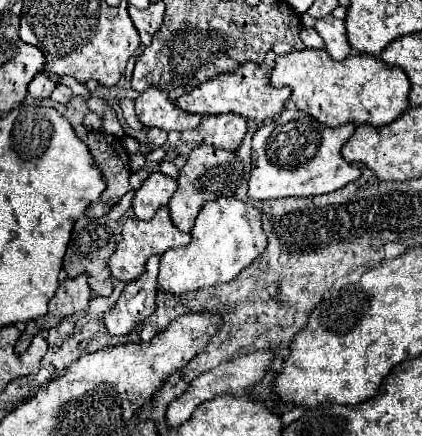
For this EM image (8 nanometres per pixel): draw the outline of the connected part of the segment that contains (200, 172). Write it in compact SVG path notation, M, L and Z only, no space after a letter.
M200 145L196 149L192 149L186 159L186 165L180 169L178 189L168 203L174 225L180 231L186 231L186 233L192 231L194 219L200 213L202 205L208 201L214 201L218 197L232 197L234 191L238 189L242 177L244 177L244 169L242 169L242 163L238 161L236 153L230 153L220 147L212 147L212 145Z

